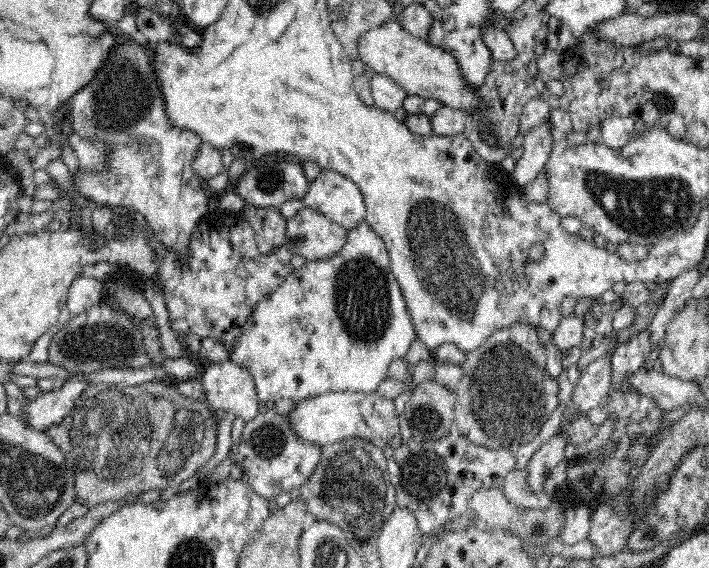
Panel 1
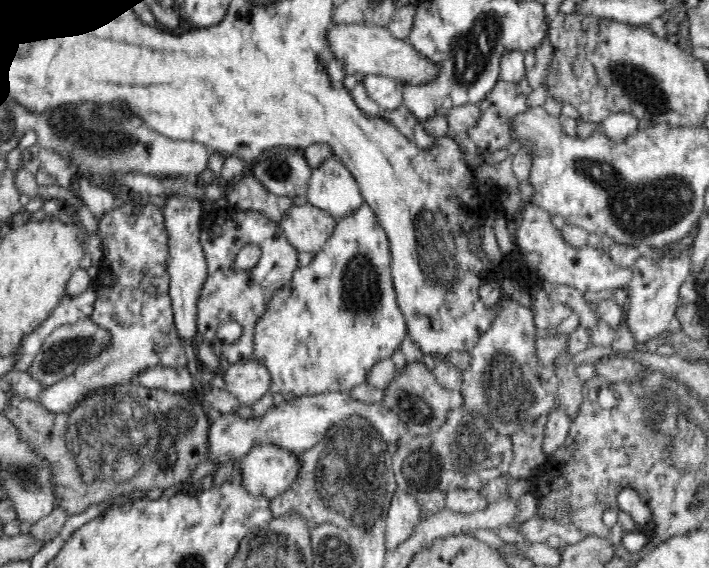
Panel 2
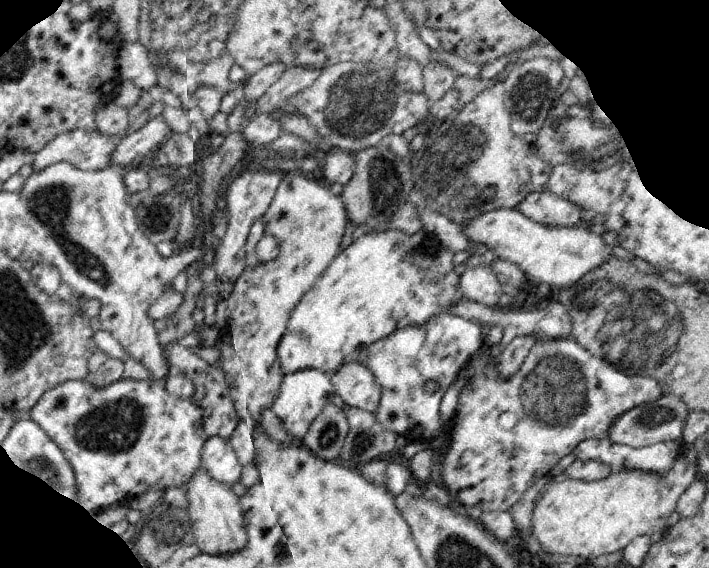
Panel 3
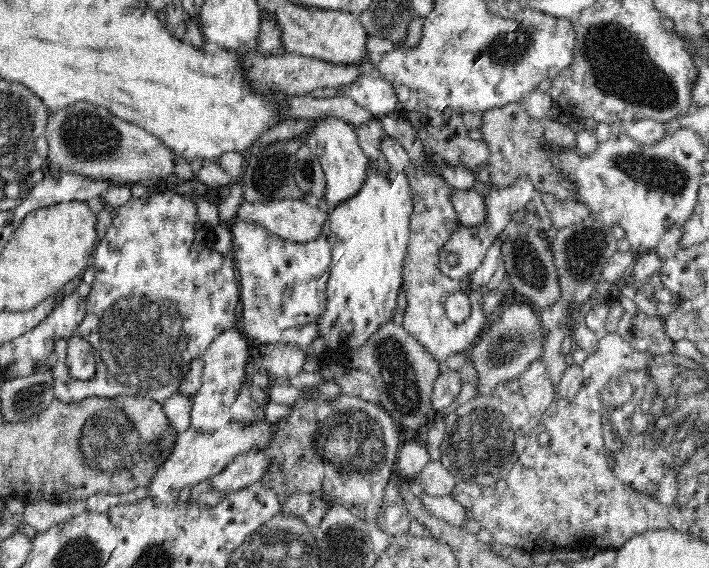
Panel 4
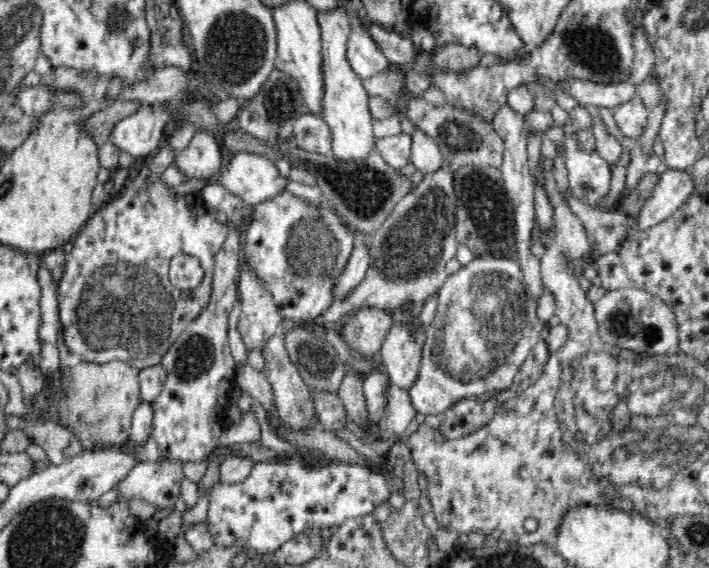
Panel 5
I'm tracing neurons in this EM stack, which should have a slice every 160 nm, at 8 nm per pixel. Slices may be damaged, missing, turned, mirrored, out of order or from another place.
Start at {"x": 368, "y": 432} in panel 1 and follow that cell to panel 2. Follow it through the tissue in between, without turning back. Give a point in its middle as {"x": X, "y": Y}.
{"x": 296, "y": 426}

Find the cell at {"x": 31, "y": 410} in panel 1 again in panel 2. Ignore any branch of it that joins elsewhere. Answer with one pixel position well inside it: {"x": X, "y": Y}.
{"x": 132, "y": 290}

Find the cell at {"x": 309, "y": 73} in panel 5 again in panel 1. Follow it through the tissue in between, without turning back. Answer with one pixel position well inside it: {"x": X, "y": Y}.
{"x": 337, "y": 197}

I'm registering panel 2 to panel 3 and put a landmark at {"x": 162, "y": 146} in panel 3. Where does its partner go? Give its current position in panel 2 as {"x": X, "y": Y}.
{"x": 611, "y": 300}

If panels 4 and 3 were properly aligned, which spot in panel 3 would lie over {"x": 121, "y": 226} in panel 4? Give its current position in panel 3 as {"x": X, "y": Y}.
{"x": 502, "y": 495}

